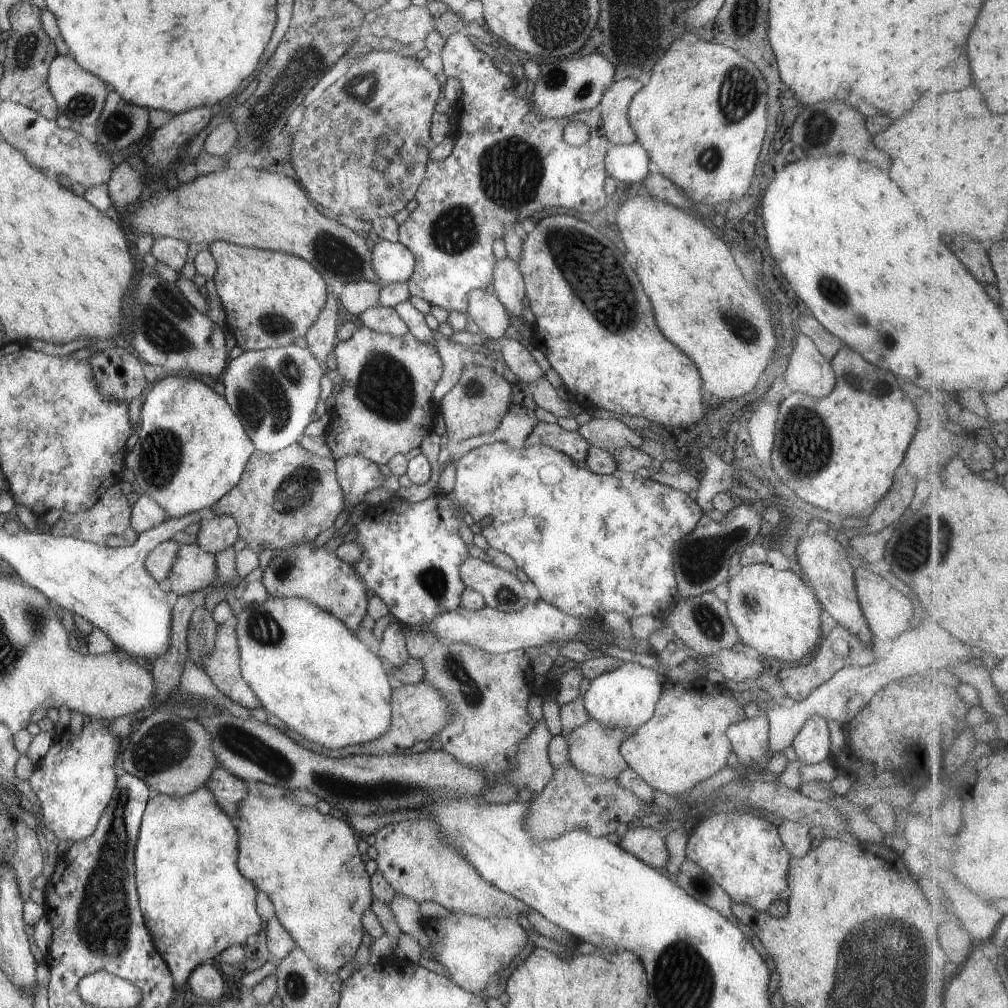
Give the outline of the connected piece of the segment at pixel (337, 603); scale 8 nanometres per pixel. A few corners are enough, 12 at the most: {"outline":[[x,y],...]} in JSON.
{"outline":[[302,542],[263,572],[272,596],[306,599],[356,634],[369,599],[352,564]]}

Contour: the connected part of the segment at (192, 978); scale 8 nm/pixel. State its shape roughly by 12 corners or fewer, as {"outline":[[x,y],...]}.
{"outline":[[213,962],[197,966],[187,980],[196,996],[218,1002],[224,976]]}

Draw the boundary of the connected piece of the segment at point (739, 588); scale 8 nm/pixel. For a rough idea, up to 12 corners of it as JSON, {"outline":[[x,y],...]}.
{"outline":[[734,570],[727,609],[760,657],[810,658],[822,606],[801,574]]}

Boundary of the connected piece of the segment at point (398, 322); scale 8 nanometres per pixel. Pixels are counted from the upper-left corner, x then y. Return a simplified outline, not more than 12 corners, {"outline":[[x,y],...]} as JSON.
{"outline":[[370,307],[359,324],[399,337],[409,332],[395,307]]}

